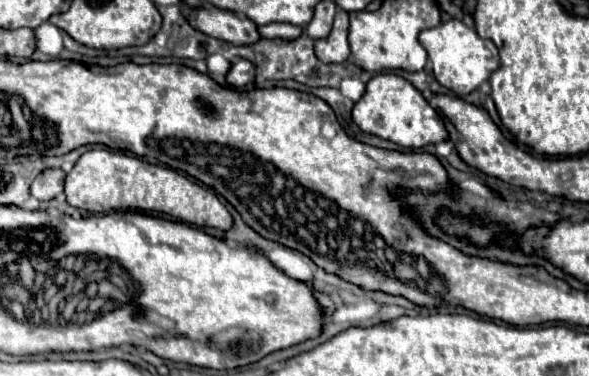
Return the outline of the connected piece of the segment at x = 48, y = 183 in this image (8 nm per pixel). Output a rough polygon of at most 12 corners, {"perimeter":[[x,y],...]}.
{"perimeter":[[43,170],[31,184],[31,196],[51,200],[63,192],[65,172]]}

